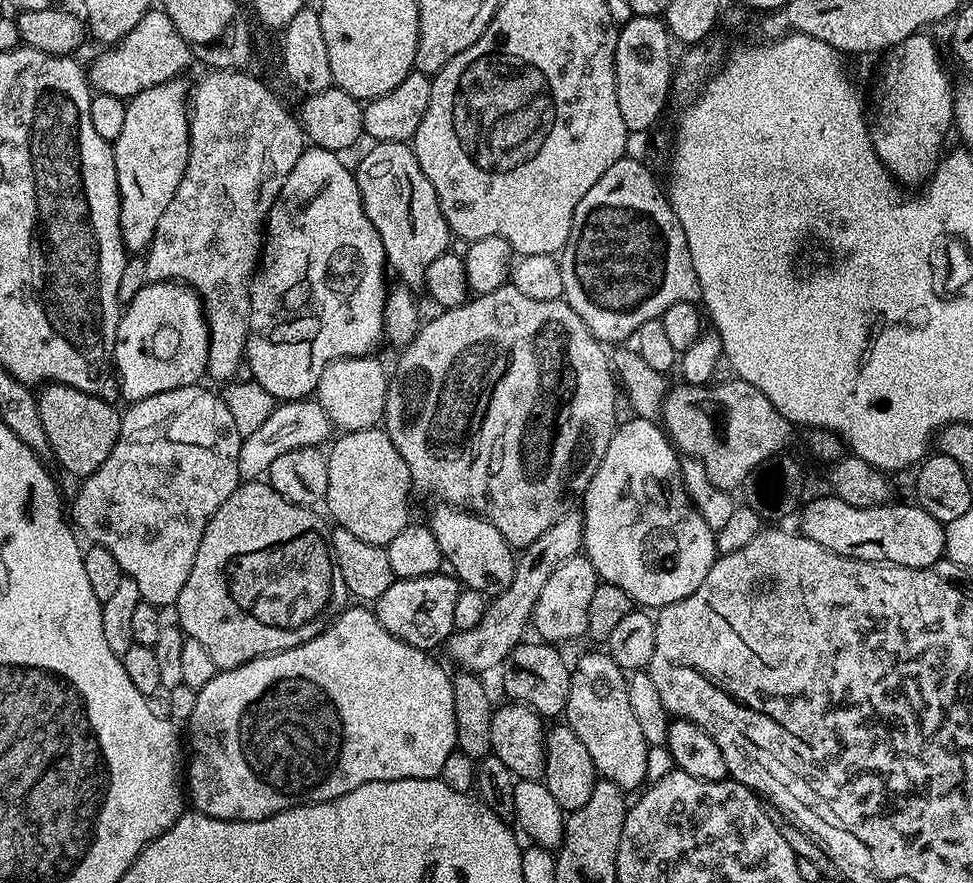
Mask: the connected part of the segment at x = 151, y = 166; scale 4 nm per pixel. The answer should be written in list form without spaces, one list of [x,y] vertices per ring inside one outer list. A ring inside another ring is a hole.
[[[173,78],[154,85],[150,90],[142,90],[127,101],[126,122],[122,125],[122,134],[112,144],[114,166],[120,191],[120,233],[124,247],[129,253],[140,254],[151,245],[158,218],[162,210],[170,206],[170,198],[182,182],[182,174],[188,161],[188,138],[190,135],[190,84],[184,78]]]

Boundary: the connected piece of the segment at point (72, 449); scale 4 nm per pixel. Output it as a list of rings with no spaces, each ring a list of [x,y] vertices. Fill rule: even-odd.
[[[51,382],[39,389],[36,401],[38,414],[42,414],[42,426],[46,430],[48,451],[72,476],[83,478],[94,474],[110,450],[118,442],[121,413],[112,404],[107,404],[96,392],[83,392],[74,386]]]

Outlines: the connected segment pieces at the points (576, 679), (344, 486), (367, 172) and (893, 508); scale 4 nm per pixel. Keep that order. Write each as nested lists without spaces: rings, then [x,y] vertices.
[[[600,652],[586,653],[571,669],[570,698],[563,715],[574,734],[578,734],[582,746],[586,746],[597,773],[603,779],[614,782],[622,790],[639,789],[649,779],[650,746],[646,738],[642,738],[638,718],[634,718],[634,710],[630,707],[624,669],[619,668],[611,656]]]
[[[383,427],[346,432],[335,440],[336,445],[326,452],[330,470],[330,482],[326,486],[327,515],[332,515],[339,527],[362,538],[362,542],[386,546],[410,522],[408,491],[414,488],[410,470]]]
[[[376,142],[371,146],[373,148],[361,158],[360,165],[355,165],[354,168],[356,185],[360,191],[364,209],[374,230],[378,230],[382,238],[384,258],[390,265],[391,271],[393,268],[400,275],[399,279],[409,286],[423,285],[430,262],[434,262],[434,258],[438,258],[450,248],[448,223],[440,209],[438,194],[434,186],[430,186],[430,178],[422,174],[422,166],[418,166],[418,158],[407,143]]]
[[[831,494],[810,500],[803,505],[799,531],[834,554],[911,568],[931,568],[944,556],[945,525],[915,503],[889,502],[877,508],[859,508]]]

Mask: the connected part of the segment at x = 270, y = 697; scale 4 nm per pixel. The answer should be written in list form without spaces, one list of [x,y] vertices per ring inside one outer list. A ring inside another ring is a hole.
[[[356,606],[360,608],[345,607],[344,611],[324,629],[320,635],[316,636],[310,642],[306,642],[302,646],[294,646],[287,648],[285,652],[272,652],[269,656],[259,656],[250,662],[246,662],[237,668],[225,668],[217,671],[214,678],[210,678],[210,682],[206,682],[206,686],[198,689],[196,701],[194,702],[194,714],[186,722],[188,728],[188,736],[186,732],[186,740],[192,743],[192,761],[186,764],[186,792],[190,797],[190,804],[195,811],[200,812],[204,816],[210,818],[218,818],[219,820],[265,820],[274,814],[278,814],[282,810],[290,810],[296,808],[300,804],[317,804],[318,802],[326,802],[338,798],[342,794],[346,794],[350,790],[354,790],[358,786],[362,786],[367,780],[434,780],[437,779],[445,764],[446,758],[450,758],[452,752],[457,751],[456,746],[456,723],[454,722],[454,690],[452,689],[452,676],[444,673],[444,668],[436,660],[431,660],[429,653],[423,648],[415,648],[406,642],[396,640],[386,631],[378,622],[375,611],[368,606]]]

